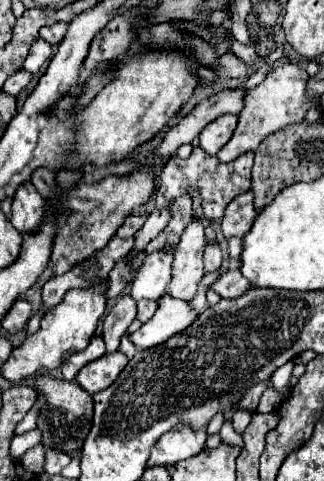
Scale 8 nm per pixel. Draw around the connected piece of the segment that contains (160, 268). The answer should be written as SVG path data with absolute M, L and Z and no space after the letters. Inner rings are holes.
M161 250L147 254L137 268L131 284L131 296L139 300L159 300L165 294L165 288L171 278L171 254L163 254Z

